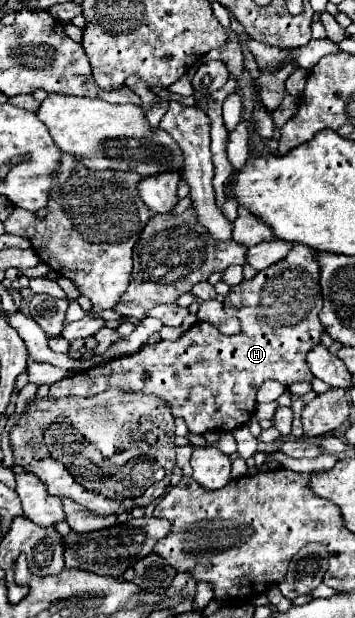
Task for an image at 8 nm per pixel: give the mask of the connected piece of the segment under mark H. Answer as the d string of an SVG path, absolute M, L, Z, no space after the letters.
M294 244L286 258L260 270L252 280L244 280L238 286L232 286L224 298L226 314L240 320L240 332L234 336L226 336L218 330L218 326L210 322L196 322L190 330L182 334L180 340L168 342L160 340L158 344L144 344L138 352L120 356L108 362L92 366L88 372L74 374L62 378L50 386L50 398L60 396L96 396L104 390L118 388L126 392L142 392L154 394L168 402L174 418L184 418L188 430L192 434L204 434L208 430L216 432L232 432L238 426L250 422L252 412L256 408L256 392L266 380L276 380L284 386L292 382L312 382L312 372L306 364L306 354L320 344L320 336L324 326L318 320L322 310L322 294L320 294L320 264L312 248L304 244Z

